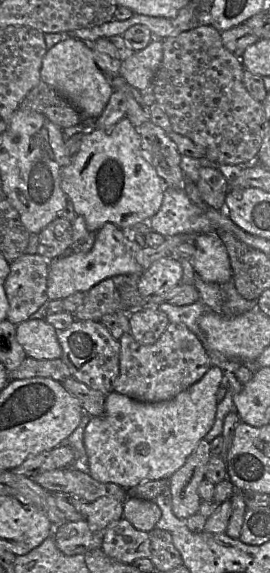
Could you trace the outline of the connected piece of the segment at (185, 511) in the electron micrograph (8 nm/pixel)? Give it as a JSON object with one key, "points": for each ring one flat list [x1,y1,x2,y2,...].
{"points":[[202,439,185,464,170,477,172,511,177,518,186,520,198,513,202,501,198,486,205,479,210,456,210,443]]}

